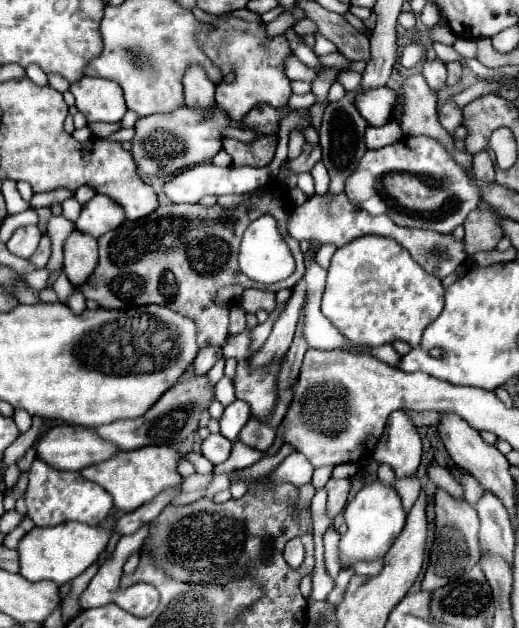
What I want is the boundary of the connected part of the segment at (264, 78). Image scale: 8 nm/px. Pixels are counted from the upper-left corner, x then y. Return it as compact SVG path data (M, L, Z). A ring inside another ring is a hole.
M219 19L211 23L213 29L199 35L201 49L209 55L213 63L221 69L223 75L229 71L235 71L233 83L217 83L217 103L229 117L229 127L239 127L241 121L247 117L247 113L253 107L259 105L271 105L271 107L285 107L291 93L291 81L285 79L285 73L281 71L281 59L285 55L291 55L289 43L283 35L277 35L273 39L265 37L265 27L259 23L249 23L243 19Z

